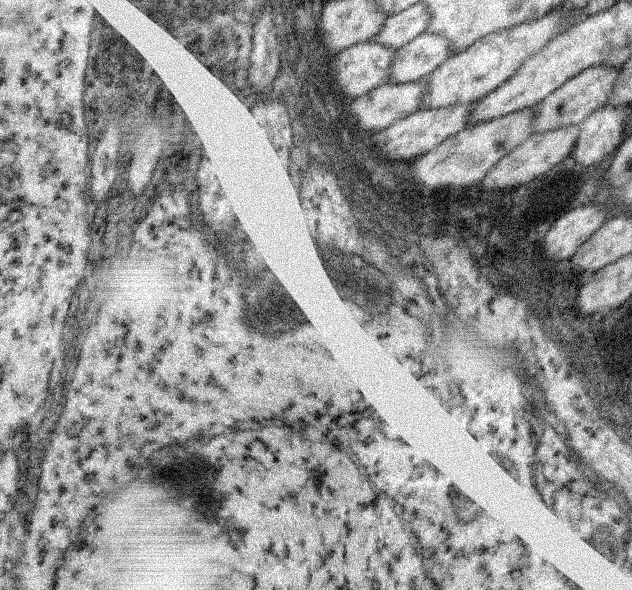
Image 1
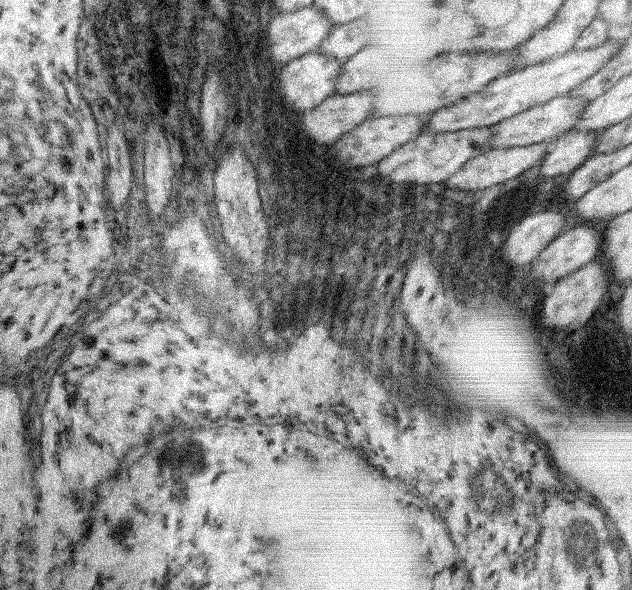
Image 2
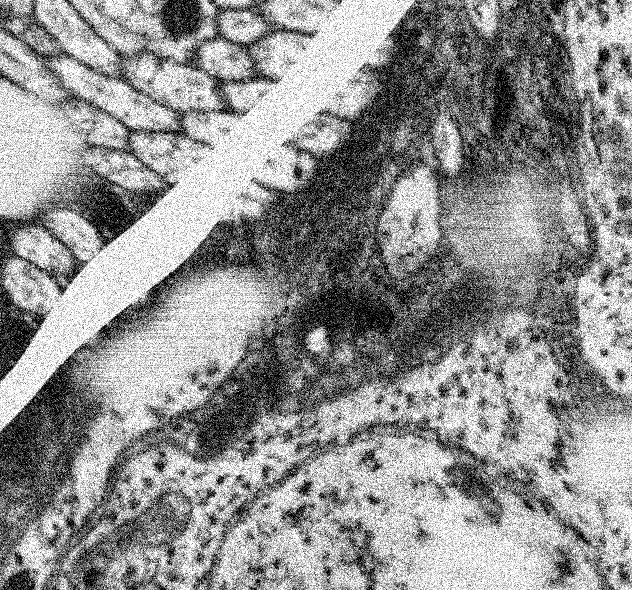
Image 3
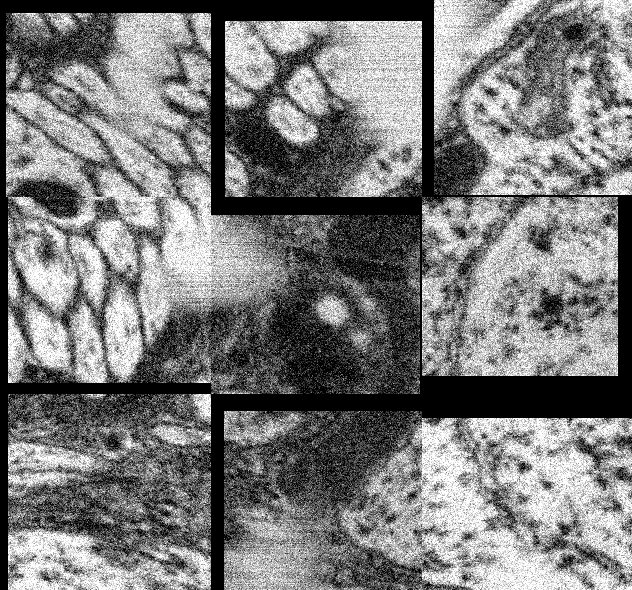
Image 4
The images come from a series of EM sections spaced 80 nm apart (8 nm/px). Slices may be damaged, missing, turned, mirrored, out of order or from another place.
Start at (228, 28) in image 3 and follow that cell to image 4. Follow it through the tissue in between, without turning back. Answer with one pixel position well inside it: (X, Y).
(93, 276)

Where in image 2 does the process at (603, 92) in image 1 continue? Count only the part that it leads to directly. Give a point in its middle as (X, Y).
(556, 118)

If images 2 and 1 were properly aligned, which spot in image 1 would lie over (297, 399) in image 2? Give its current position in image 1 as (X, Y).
(292, 407)

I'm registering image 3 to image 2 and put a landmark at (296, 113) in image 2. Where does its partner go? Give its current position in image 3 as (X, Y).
(334, 116)

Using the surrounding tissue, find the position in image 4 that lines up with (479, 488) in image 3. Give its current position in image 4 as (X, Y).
(501, 462)

